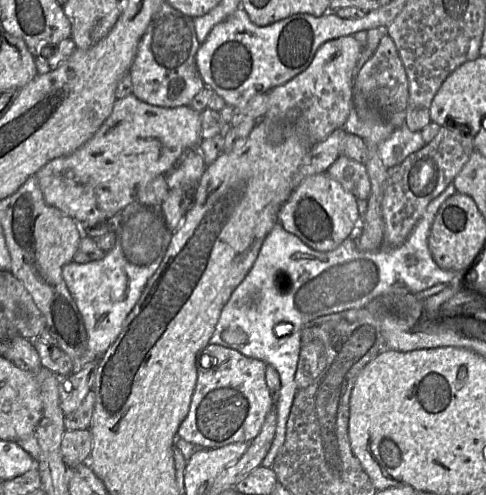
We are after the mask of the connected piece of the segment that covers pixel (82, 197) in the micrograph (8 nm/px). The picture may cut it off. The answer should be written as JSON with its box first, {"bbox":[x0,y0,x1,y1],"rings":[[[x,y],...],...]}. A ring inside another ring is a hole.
{"bbox":[35,95,201,227],"rings":[[[129,95],[116,100],[110,116],[90,140],[72,154],[50,161],[35,175],[48,205],[73,218],[80,227],[88,226],[111,218],[137,202],[141,192],[154,179],[166,176],[183,154],[198,147],[201,140],[201,113],[191,106],[157,107]]]}

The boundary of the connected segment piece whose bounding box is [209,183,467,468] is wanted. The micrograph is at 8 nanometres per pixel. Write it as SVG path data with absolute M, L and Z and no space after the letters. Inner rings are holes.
M449 184L444 192L428 204L404 244L391 250L361 251L357 248L353 235L334 250L320 252L313 250L297 236L285 231L280 223L277 223L267 235L251 270L223 307L214 333L209 340L210 344L231 348L249 358L261 360L273 366L279 374L281 388L275 401L276 433L261 466L272 468L285 442L287 420L298 391L295 373L301 350L301 333L305 325L322 316L364 308L379 296L417 294L437 284L449 284L455 277L458 279L465 276L467 268L459 272L441 269L433 260L428 247L428 237L437 211L442 203L456 192L454 184Z

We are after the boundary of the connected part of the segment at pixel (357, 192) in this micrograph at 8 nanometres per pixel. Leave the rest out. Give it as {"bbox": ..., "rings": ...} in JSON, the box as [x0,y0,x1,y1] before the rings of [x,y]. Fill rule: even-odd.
{"bbox":[326,155,371,199],"rings":[[[339,155],[326,173],[356,199],[369,199],[371,184],[365,164]]]}

